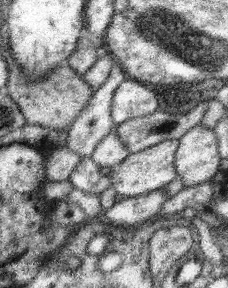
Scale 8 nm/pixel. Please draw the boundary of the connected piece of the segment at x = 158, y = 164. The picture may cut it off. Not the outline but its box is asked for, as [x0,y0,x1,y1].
[107,139,178,198]

